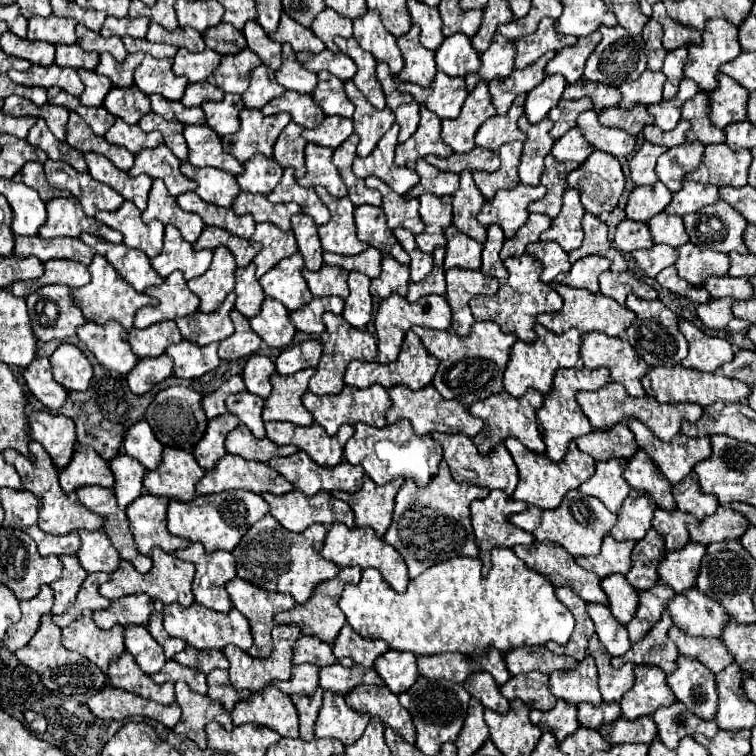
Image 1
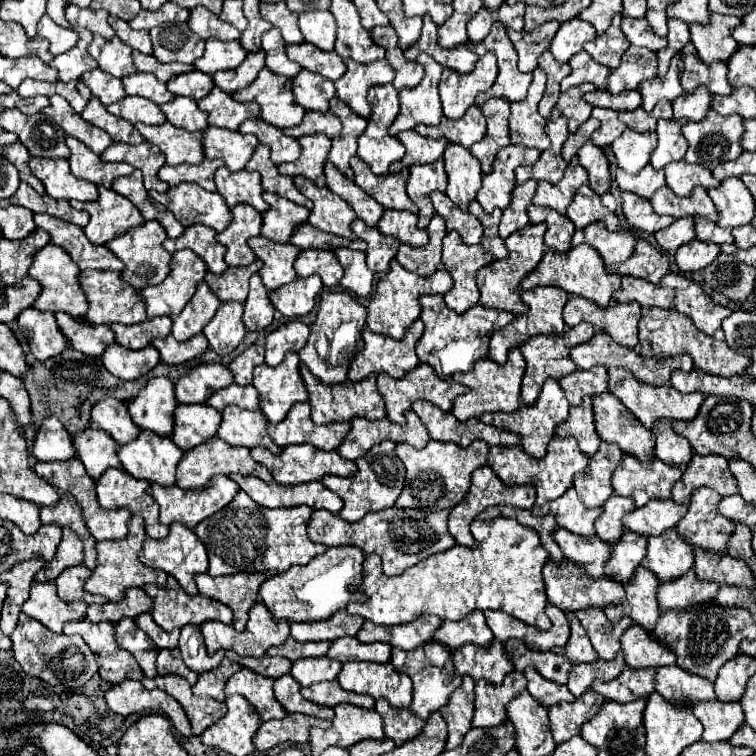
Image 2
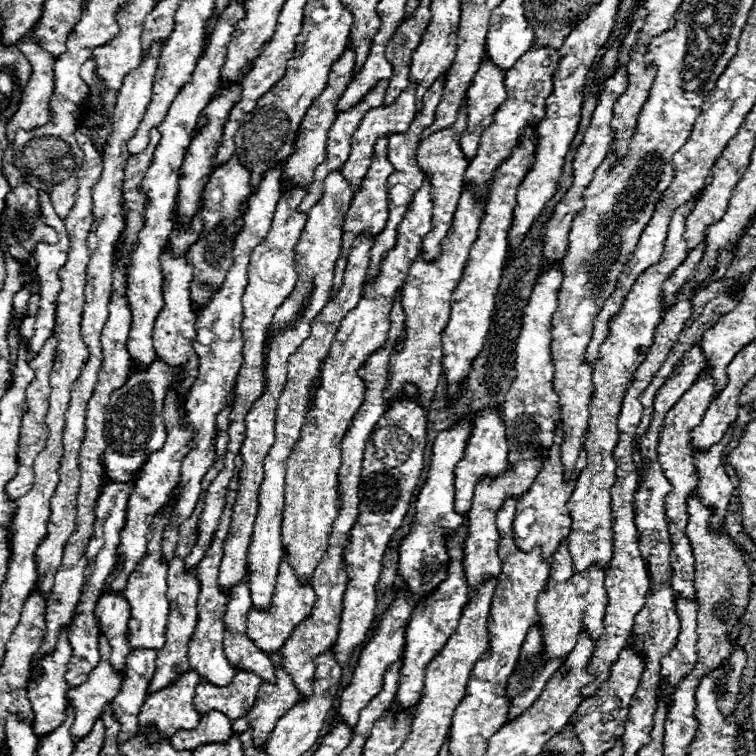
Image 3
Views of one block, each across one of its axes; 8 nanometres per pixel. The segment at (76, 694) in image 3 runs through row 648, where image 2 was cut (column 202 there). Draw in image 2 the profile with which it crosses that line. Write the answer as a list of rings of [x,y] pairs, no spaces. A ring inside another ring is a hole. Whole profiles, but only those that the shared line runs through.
[[[214,88],[204,100],[198,100],[198,108],[208,112],[208,124],[226,130],[238,130],[244,120],[260,116],[258,104],[236,102],[230,94],[222,92],[220,88]]]

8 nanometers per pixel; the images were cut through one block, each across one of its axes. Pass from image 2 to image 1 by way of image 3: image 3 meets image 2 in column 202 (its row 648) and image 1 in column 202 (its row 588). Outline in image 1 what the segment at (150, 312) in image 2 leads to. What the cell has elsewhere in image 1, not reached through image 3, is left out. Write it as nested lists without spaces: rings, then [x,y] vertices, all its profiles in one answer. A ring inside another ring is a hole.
[[[216,248],[210,268],[188,282],[188,288],[200,298],[198,312],[214,312],[220,308],[228,292],[234,290],[234,270],[236,264],[228,248]]]

